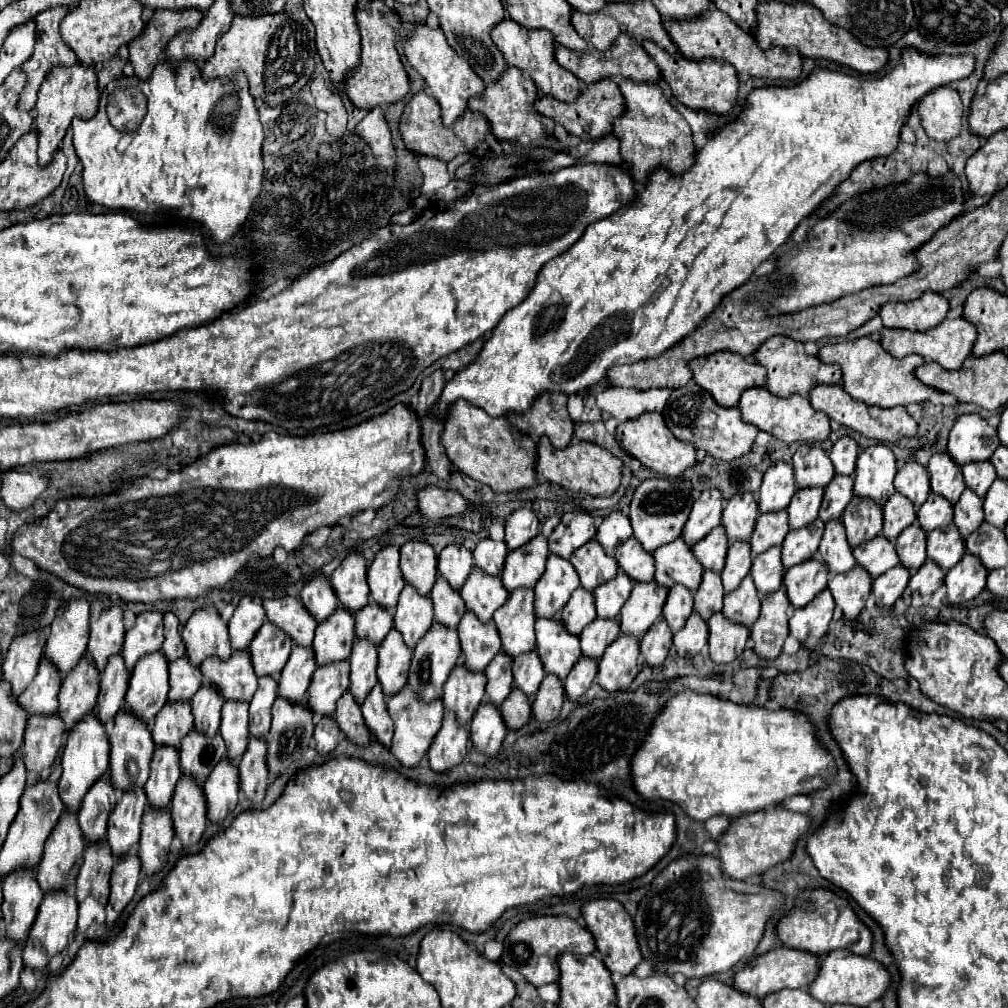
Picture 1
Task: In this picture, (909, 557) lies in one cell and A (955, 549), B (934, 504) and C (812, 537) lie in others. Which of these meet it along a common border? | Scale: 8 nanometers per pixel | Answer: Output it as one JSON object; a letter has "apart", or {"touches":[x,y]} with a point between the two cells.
{"A":{"touches":[925,546]},"B":{"touches":[921,527]},"C":"apart"}

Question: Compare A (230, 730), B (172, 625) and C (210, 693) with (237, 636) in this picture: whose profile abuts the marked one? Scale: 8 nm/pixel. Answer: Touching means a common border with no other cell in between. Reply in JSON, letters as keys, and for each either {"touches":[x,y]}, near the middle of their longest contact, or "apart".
{"A":"apart","B":"apart","C":"apart"}

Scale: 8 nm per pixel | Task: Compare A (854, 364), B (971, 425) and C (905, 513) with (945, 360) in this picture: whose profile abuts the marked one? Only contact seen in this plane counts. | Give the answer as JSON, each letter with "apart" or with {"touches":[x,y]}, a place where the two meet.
{"A":{"touches":[899,357]},"B":"apart","C":"apart"}

